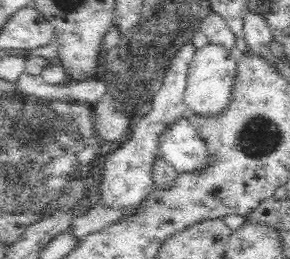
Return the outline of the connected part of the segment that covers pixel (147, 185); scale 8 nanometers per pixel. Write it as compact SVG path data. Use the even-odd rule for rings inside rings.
M189 41L171 61L169 72L165 74L162 85L151 100L151 111L147 115L143 115L135 130L131 131L124 140L123 146L105 159L102 170L103 181L100 187L101 201L107 205L113 205L113 207L139 206L157 190L153 178L153 168L155 168L157 160L163 158L161 155L163 138L189 112L188 106L184 103L184 92L187 68L193 58L193 52L195 52L195 48L192 41Z

